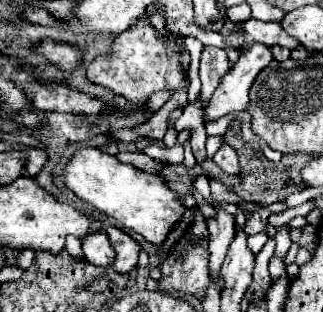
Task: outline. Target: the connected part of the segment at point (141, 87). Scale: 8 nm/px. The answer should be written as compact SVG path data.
M147 19L137 21L127 29L127 33L121 33L121 37L115 39L113 51L109 55L99 55L89 67L87 67L89 81L103 85L117 95L127 97L129 101L143 101L155 93L155 89L171 89L179 91L181 87L187 87L187 73L183 71L179 63L179 51L175 45L175 39L169 35L167 41L157 35L157 31L147 23Z

